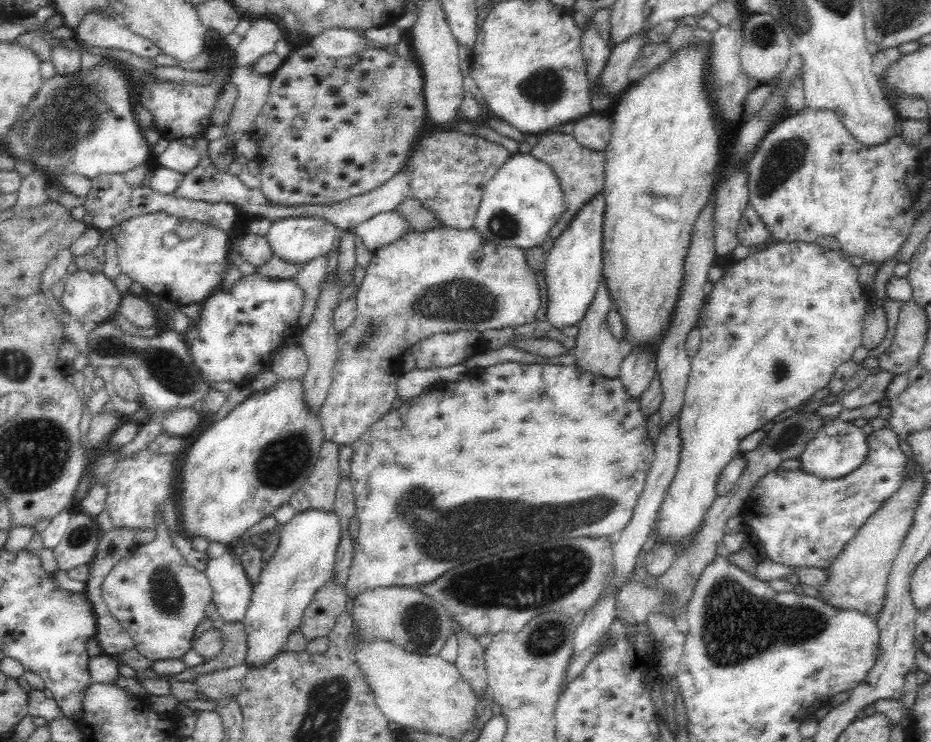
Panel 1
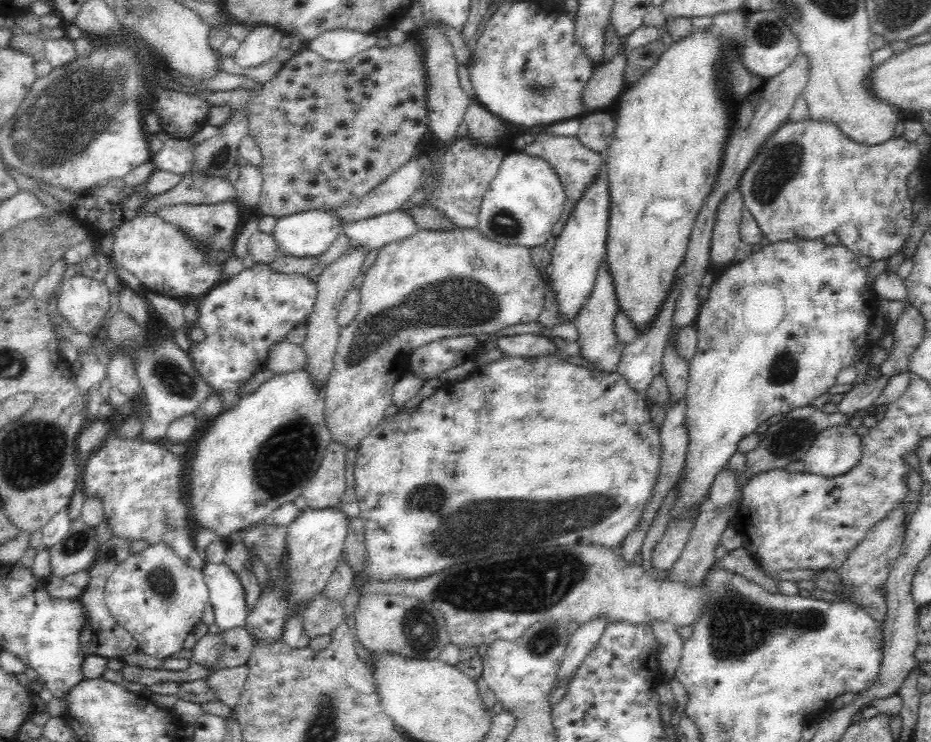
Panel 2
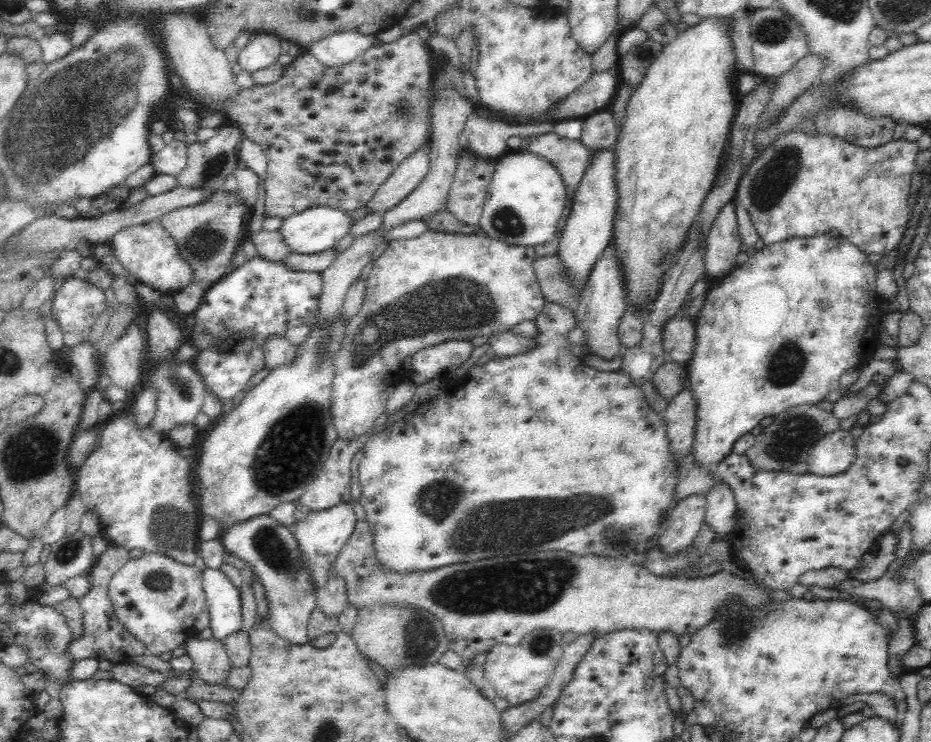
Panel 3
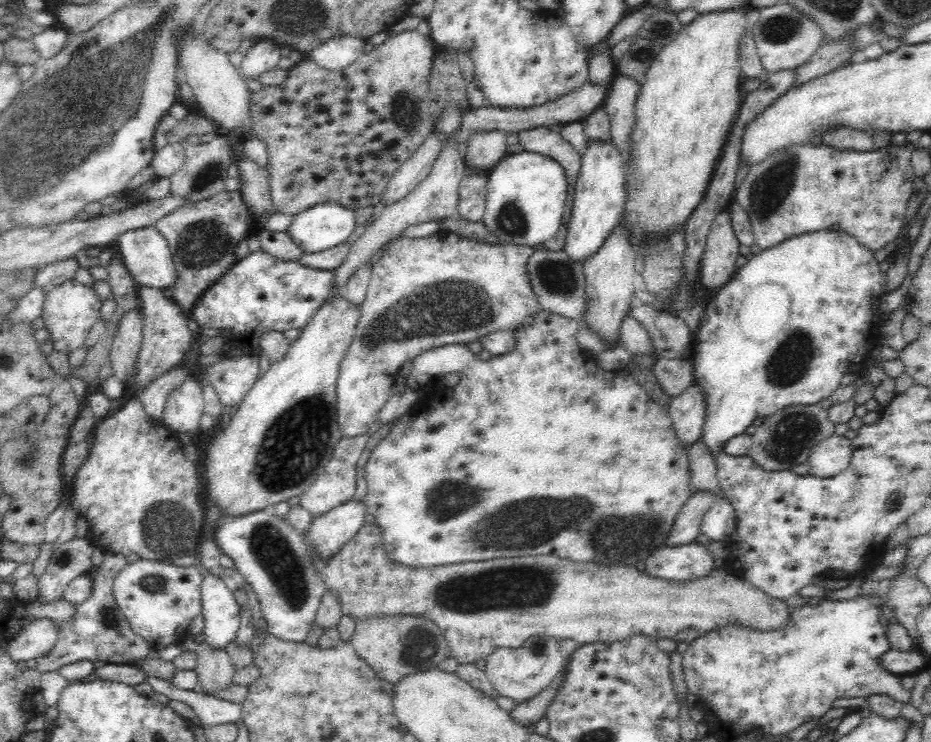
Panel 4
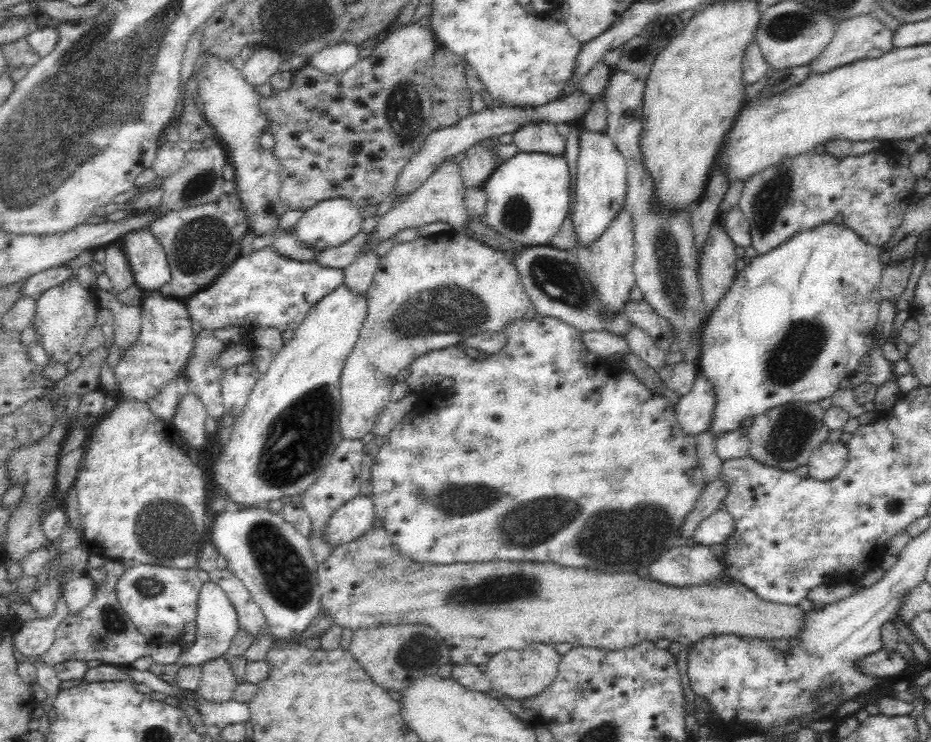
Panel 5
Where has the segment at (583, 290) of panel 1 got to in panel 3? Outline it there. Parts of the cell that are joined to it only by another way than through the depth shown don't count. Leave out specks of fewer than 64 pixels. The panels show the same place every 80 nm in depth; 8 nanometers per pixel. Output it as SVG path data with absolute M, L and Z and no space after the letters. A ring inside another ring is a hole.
M612 148L606 150L590 150L590 162L584 170L576 192L574 192L571 213L566 226L561 230L560 247L558 257L568 271L570 277L578 283L580 291L588 283L588 274L600 254L611 243L613 228L618 208L619 192L617 191L615 152Z

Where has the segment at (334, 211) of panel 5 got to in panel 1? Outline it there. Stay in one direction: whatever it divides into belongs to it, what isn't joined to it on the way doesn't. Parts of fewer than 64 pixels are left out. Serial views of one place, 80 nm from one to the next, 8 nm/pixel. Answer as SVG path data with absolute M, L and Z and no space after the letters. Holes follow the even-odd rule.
M286 216L286 218L272 221L265 237L276 257L290 263L308 263L332 250L339 231L332 222L319 216Z

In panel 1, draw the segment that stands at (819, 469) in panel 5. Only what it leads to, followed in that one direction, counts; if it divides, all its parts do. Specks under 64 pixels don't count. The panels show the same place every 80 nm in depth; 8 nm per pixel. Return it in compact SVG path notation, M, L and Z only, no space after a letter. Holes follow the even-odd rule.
M828 421L816 431L815 437L808 441L804 452L799 456L802 461L801 469L823 479L840 478L850 474L866 458L866 436L867 434L852 421Z

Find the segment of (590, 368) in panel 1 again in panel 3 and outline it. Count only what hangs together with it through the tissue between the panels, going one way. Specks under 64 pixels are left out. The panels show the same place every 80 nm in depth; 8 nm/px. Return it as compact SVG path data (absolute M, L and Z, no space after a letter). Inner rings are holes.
M611 239L611 243L605 248L604 252L596 260L591 274L588 274L588 283L581 292L579 298L580 304L574 310L576 323L585 331L589 352L602 356L606 360L618 356L619 352L624 349L619 339L618 329L620 318L626 314L627 301L626 275L624 275L624 266L618 257L618 245Z

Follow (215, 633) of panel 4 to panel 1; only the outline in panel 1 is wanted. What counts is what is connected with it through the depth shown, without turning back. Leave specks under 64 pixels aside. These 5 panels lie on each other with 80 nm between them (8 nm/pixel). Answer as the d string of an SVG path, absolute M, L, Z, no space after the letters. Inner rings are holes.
M227 550L220 558L209 559L204 572L212 587L211 602L216 605L219 624L242 622L251 601L252 585L241 560Z

